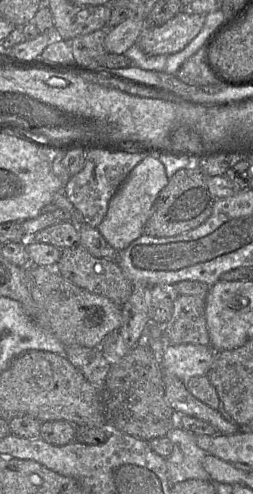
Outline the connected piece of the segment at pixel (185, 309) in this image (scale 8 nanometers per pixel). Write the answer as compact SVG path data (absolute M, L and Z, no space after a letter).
M180 295L173 306L170 320L163 327L167 344L210 345L205 319L205 298Z

